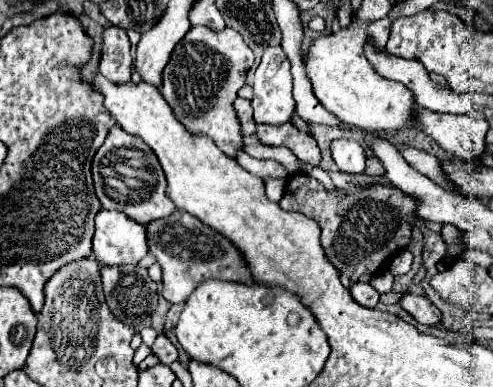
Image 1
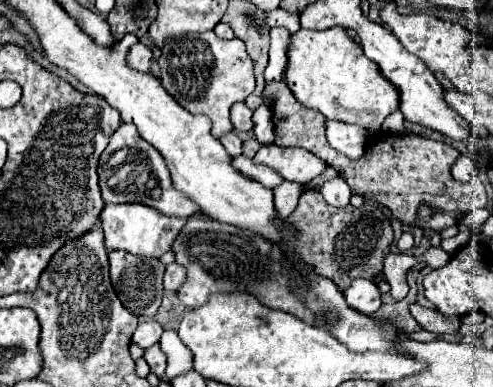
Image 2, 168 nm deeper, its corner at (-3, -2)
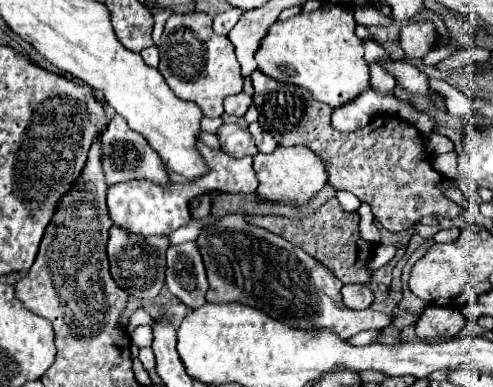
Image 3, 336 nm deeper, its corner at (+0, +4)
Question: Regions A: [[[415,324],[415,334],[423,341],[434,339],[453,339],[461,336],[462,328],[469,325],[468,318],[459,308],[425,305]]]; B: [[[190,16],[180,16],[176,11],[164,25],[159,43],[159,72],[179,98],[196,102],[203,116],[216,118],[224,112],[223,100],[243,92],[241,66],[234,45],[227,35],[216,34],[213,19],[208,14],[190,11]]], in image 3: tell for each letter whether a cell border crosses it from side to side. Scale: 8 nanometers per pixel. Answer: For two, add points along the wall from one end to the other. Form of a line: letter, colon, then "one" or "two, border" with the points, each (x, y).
A: one
B: one

